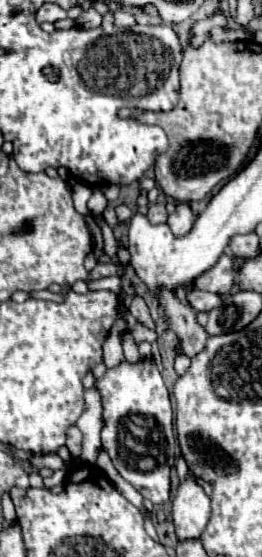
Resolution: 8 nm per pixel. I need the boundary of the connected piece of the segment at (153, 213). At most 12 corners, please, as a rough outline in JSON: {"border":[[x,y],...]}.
{"border":[[151,204],[147,220],[151,224],[165,224],[165,204]]}

